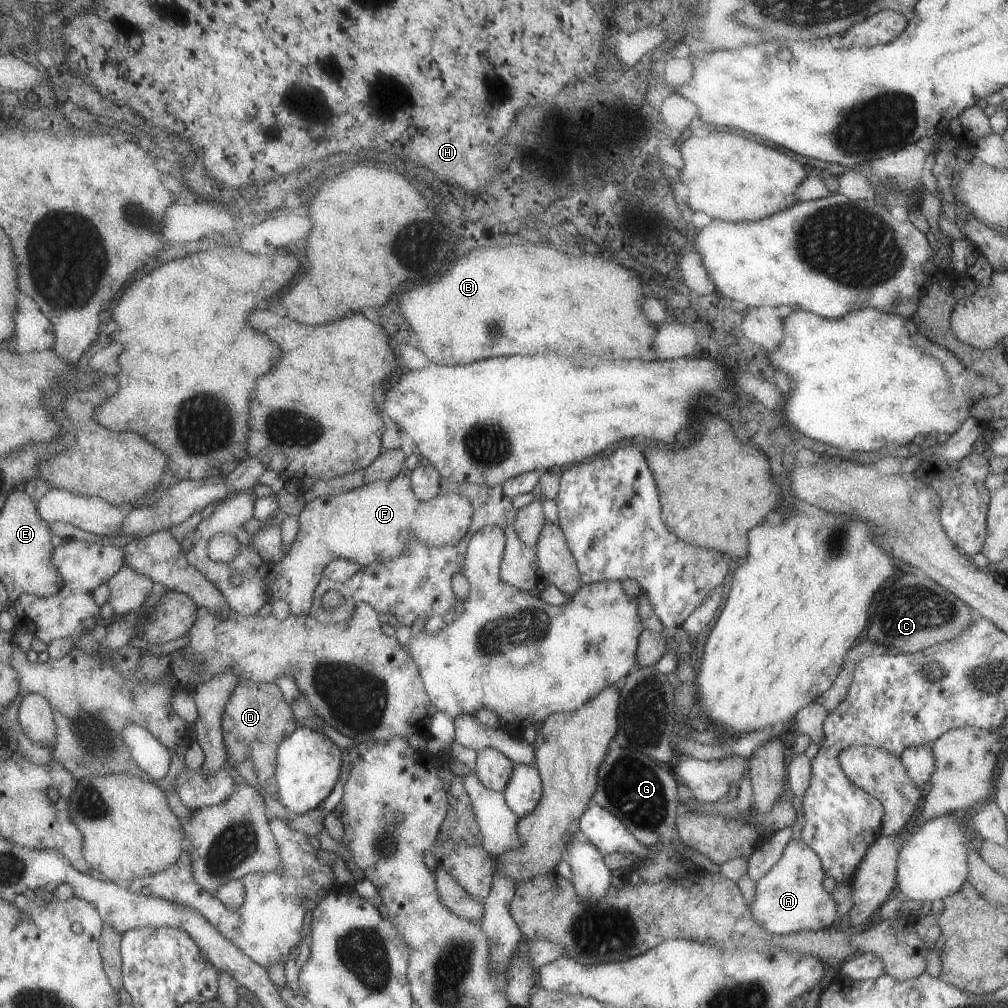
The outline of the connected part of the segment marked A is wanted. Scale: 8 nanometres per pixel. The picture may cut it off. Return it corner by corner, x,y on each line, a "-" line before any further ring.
790,840
781,858
755,884
753,900
748,905
751,918
769,934
789,934
799,930
813,932
827,929
838,918
836,902
823,888
824,870
819,857
801,840

